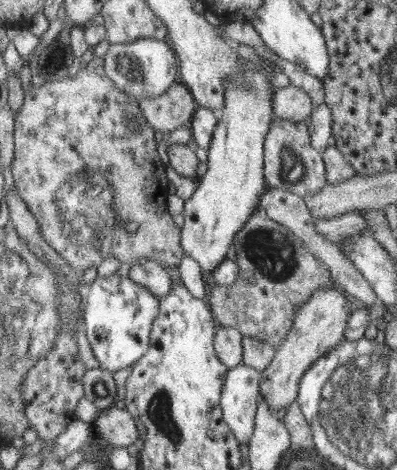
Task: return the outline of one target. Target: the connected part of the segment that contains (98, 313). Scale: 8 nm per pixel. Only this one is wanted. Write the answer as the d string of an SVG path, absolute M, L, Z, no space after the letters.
M113 273L110 277L97 276L91 283L91 289L85 291L83 299L84 332L86 340L94 352L95 358L99 361L99 368L109 372L119 372L127 366L135 365L143 358L152 346L152 326L160 312L161 297L151 294L150 290L135 284L130 277L119 277Z

